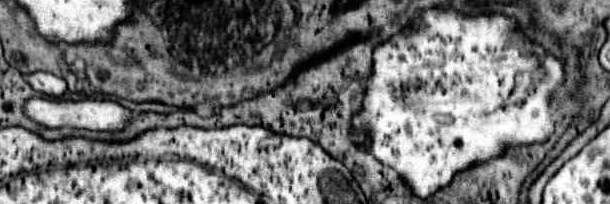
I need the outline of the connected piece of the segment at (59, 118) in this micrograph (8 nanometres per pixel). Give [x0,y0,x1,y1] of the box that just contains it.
[26,99,130,131]

